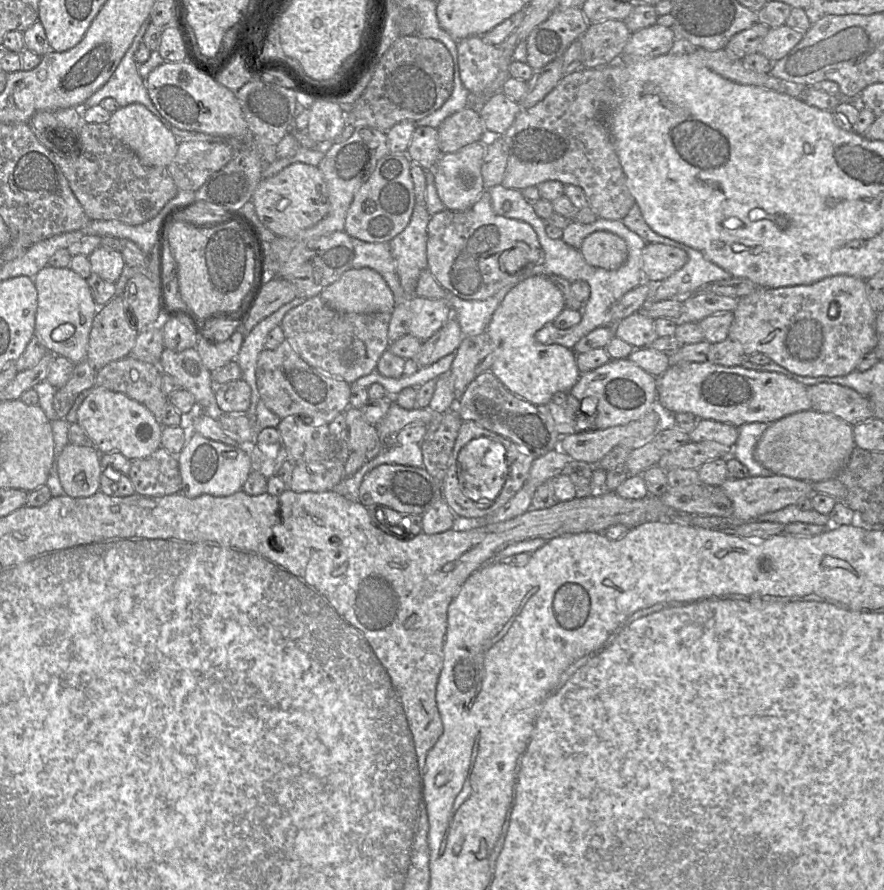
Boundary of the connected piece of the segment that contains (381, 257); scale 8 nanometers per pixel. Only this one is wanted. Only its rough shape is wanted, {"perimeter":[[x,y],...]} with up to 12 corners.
{"perimeter":[[351,238],[352,268],[371,268],[407,301],[389,242]]}

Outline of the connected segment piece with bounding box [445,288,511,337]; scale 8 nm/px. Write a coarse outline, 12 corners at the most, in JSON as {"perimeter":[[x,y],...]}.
{"perimeter":[[445,290],[463,337],[486,332],[510,290],[463,300]]}

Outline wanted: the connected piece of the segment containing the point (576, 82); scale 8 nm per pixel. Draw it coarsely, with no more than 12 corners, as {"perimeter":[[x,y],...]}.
{"perimeter":[[610,63],[564,75],[500,136],[501,185],[635,204],[608,130]]}

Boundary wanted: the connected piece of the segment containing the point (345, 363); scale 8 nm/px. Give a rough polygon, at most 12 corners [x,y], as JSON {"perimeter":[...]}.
{"perimeter":[[320,295],[280,327],[309,365],[348,384],[376,370],[392,313]]}

